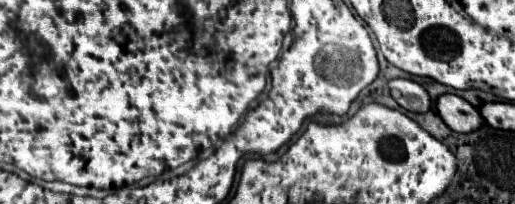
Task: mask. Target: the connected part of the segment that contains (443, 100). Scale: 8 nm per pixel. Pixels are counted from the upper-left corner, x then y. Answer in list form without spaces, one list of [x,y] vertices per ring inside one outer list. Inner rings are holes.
[[[442,94],[436,100],[436,110],[454,132],[474,132],[484,124],[484,120],[480,120],[480,110],[456,94]]]

